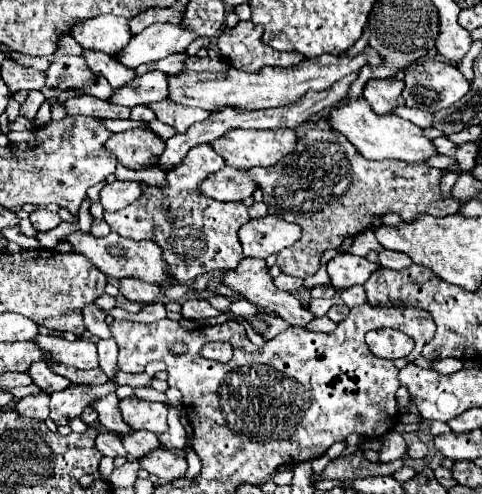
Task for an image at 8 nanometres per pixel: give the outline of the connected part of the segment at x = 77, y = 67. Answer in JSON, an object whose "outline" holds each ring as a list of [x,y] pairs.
{"outline":[[[61,56],[53,60],[47,70],[43,96],[53,98],[59,96],[67,88],[91,88],[95,86],[95,74],[87,68],[83,56]]]}

